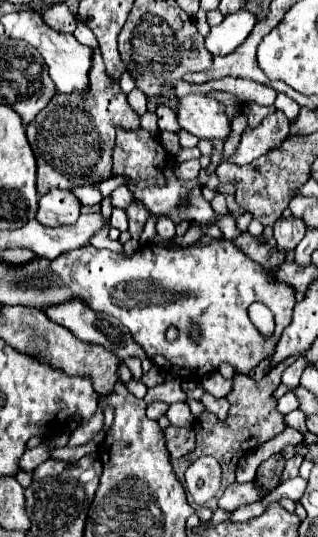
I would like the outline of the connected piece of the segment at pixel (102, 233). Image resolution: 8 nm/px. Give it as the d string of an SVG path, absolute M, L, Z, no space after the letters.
M106 222L106 226L102 230L98 230L98 234L94 234L94 238L90 238L90 244L94 248L108 248L112 252L122 252L122 244L116 240L110 240L108 230L110 230L110 222Z

